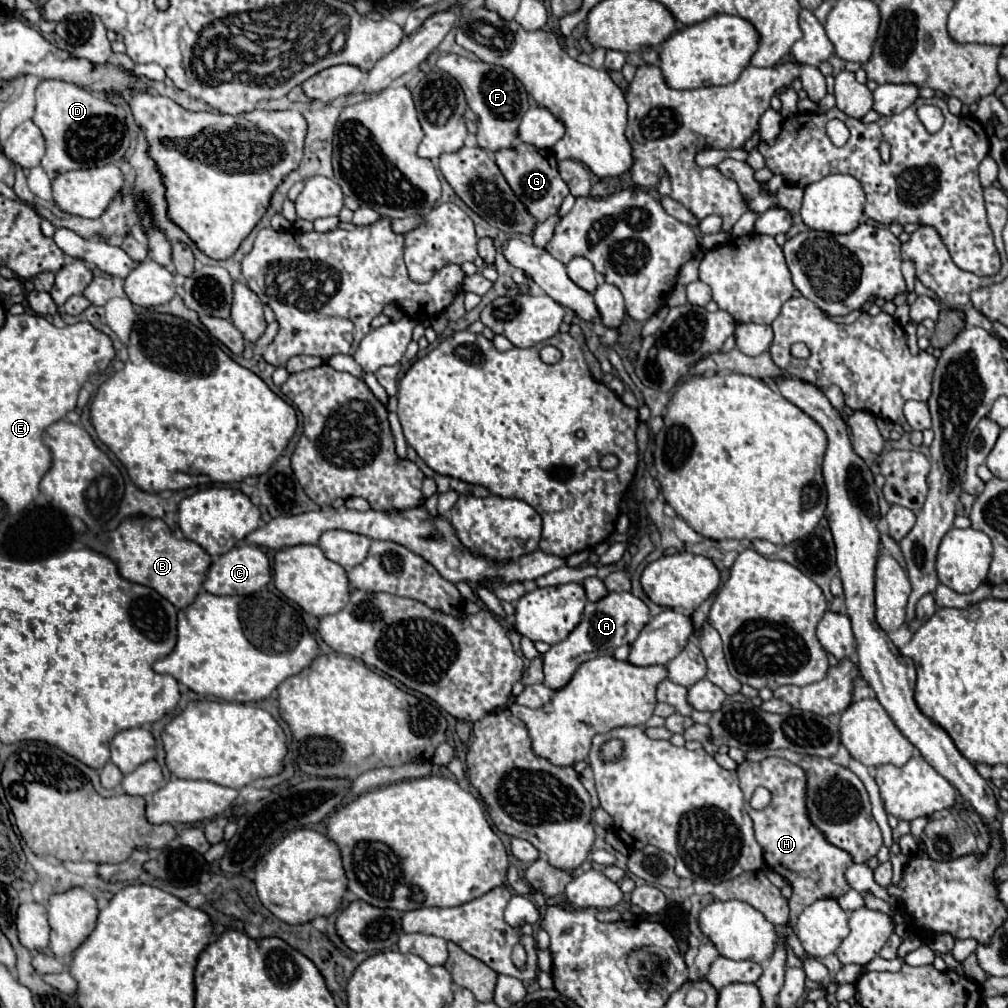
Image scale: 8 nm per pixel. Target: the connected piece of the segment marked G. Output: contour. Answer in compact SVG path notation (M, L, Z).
M515 141L513 149L503 149L495 153L495 161L497 167L501 169L501 173L505 175L507 183L511 185L511 189L515 191L515 195L525 203L527 211L537 219L537 221L545 221L547 217L555 215L563 203L563 199L569 195L569 187L567 183L561 179L559 171L557 171L557 163L551 151L541 151L529 143L523 141Z

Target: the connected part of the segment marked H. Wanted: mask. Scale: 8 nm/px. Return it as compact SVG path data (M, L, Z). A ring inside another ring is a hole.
M767 757L759 763L743 761L737 767L737 773L739 773L741 791L745 797L745 811L753 819L757 843L763 847L763 859L769 869L785 877L789 885L793 887L793 895L789 897L789 907L791 907L789 925L795 927L797 915L807 905L811 905L817 899L839 897L849 891L849 885L843 873L847 867L853 865L851 855L827 843L823 833L809 823L807 811L805 811L805 773L799 765L793 765L781 757ZM759 785L767 787L773 799L765 809L755 811L749 807L749 799Z

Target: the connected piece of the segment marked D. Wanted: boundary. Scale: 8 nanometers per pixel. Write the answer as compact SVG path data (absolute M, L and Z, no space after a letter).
M43 79L37 85L35 95L37 107L33 123L41 129L47 147L41 167L51 179L65 171L101 167L123 159L129 149L129 137L125 135L125 119L119 117L115 103L99 93L59 79Z

